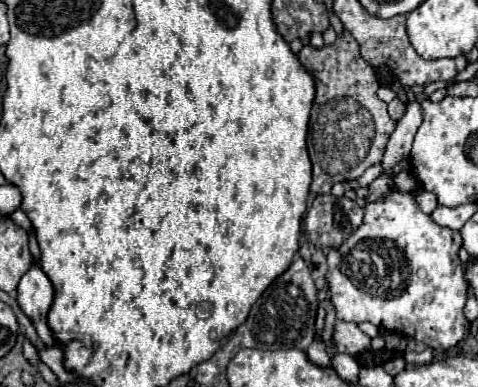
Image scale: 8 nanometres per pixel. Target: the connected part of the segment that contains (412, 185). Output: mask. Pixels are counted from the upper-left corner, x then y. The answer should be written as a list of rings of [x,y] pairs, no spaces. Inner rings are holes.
[[[400,172],[394,177],[395,188],[404,193],[414,193],[417,189],[415,179],[410,172]]]

